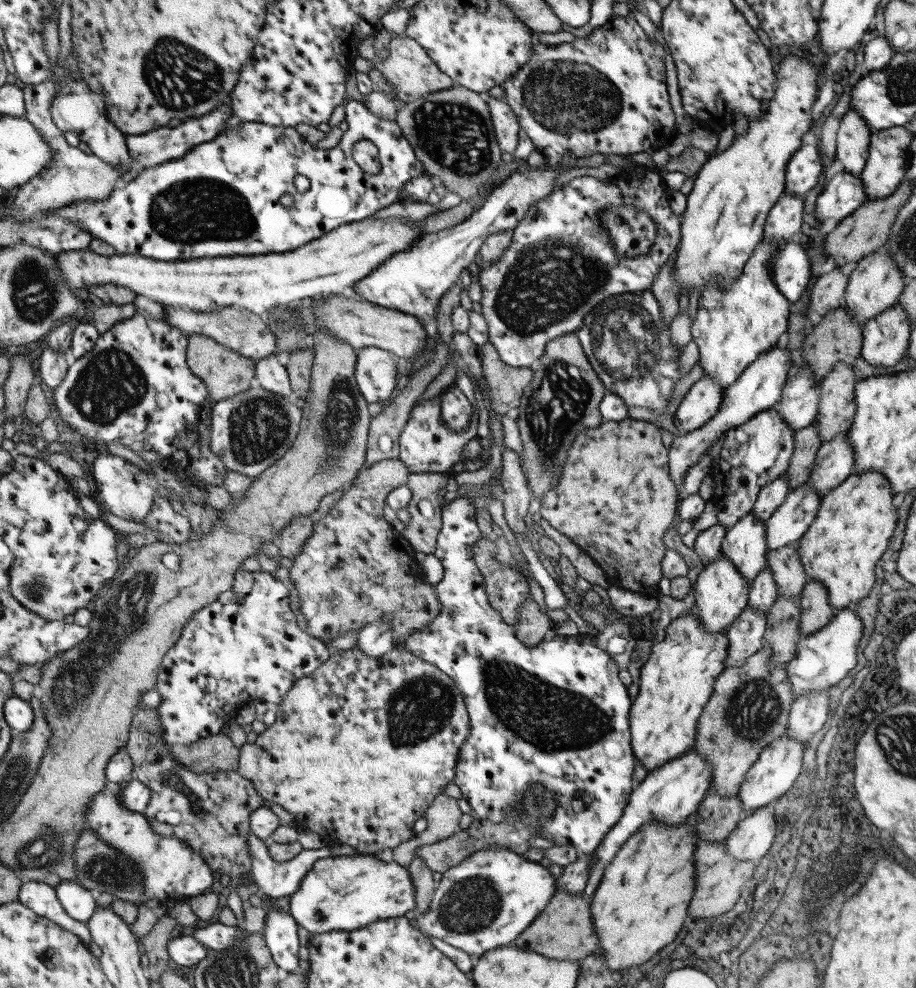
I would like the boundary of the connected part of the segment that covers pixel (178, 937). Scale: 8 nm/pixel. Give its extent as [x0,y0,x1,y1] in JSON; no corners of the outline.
[166,933,209,970]

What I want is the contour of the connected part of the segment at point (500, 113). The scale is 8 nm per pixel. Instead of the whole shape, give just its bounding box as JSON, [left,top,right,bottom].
[483,94,520,153]

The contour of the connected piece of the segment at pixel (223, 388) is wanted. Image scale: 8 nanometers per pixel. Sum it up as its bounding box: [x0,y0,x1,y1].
[186,334,254,402]

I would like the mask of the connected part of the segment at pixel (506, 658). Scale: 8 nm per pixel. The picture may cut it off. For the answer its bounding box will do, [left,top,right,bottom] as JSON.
[401,494,634,855]

